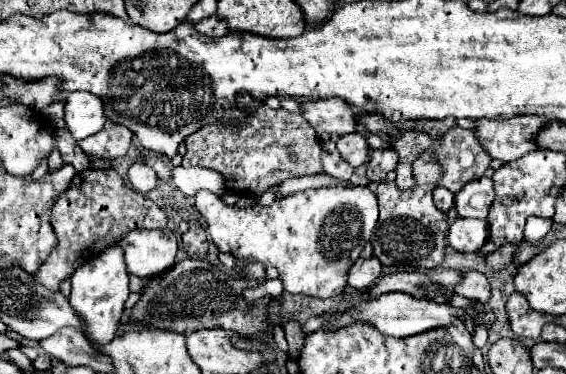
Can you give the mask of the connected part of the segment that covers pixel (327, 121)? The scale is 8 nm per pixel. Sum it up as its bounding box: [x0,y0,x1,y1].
[303,98,357,134]

